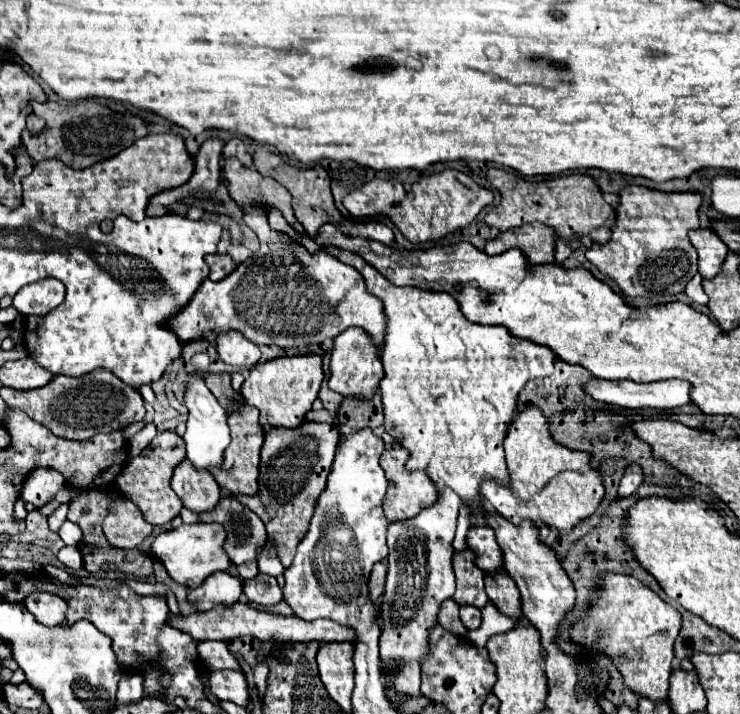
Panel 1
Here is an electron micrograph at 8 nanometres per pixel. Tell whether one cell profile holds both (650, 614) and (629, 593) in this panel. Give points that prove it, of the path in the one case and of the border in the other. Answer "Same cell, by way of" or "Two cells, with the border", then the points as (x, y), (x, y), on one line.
Same cell, by way of (641, 601)

